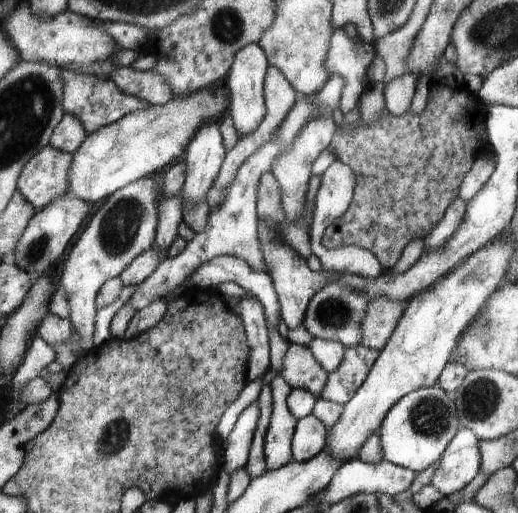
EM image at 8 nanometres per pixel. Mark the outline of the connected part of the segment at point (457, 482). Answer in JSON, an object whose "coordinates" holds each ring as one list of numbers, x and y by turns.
{"coordinates":[[460,427,458,435,450,441,431,478,434,487,444,496,461,491,472,480,482,465,479,453,481,439,470,429]]}

